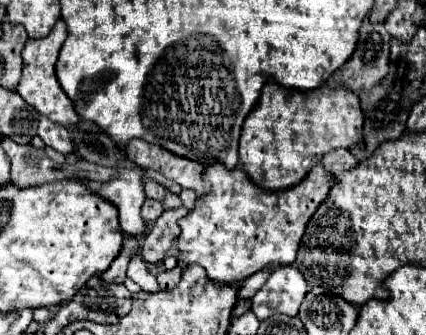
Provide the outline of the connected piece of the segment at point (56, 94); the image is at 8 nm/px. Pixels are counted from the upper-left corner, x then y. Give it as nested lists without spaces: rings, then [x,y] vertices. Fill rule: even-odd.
[[[58,20],[58,24],[54,26],[54,30],[42,38],[42,40],[28,40],[24,50],[22,50],[22,60],[24,60],[24,68],[22,68],[22,80],[16,86],[16,92],[34,108],[38,110],[42,116],[50,118],[52,122],[60,124],[60,126],[76,126],[78,124],[78,114],[74,112],[74,106],[70,102],[70,98],[66,98],[66,94],[62,92],[58,80],[56,80],[56,72],[54,72],[54,64],[58,60],[58,50],[62,48],[64,40],[66,40],[66,24],[62,20]]]

